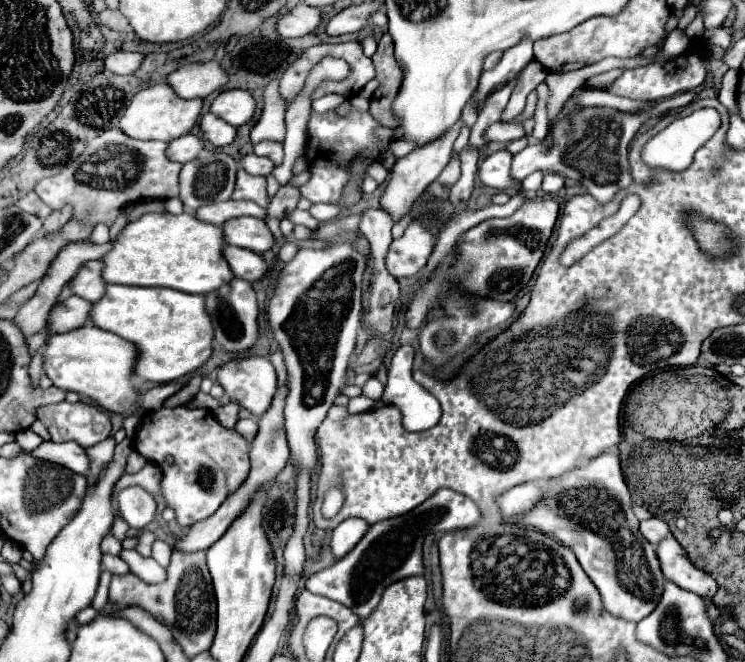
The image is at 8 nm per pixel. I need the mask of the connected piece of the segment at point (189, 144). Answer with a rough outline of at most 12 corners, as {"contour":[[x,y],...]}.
{"contour":[[185,134],[169,142],[167,158],[185,164],[197,158],[203,144]]}

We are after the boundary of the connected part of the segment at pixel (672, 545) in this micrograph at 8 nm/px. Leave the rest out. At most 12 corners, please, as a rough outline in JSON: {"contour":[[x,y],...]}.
{"contour":[[669,534],[657,544],[667,580],[703,598],[717,582],[695,568],[683,546]]}

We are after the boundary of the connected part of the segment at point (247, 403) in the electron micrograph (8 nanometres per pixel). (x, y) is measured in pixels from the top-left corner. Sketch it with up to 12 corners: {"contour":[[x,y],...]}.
{"contour":[[265,356],[235,358],[217,382],[259,416],[277,388]]}

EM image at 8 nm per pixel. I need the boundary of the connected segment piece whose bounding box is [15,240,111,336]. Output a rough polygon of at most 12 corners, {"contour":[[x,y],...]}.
{"contour":[[67,244],[15,322],[25,336],[45,328],[75,268],[99,260],[111,244]]}

